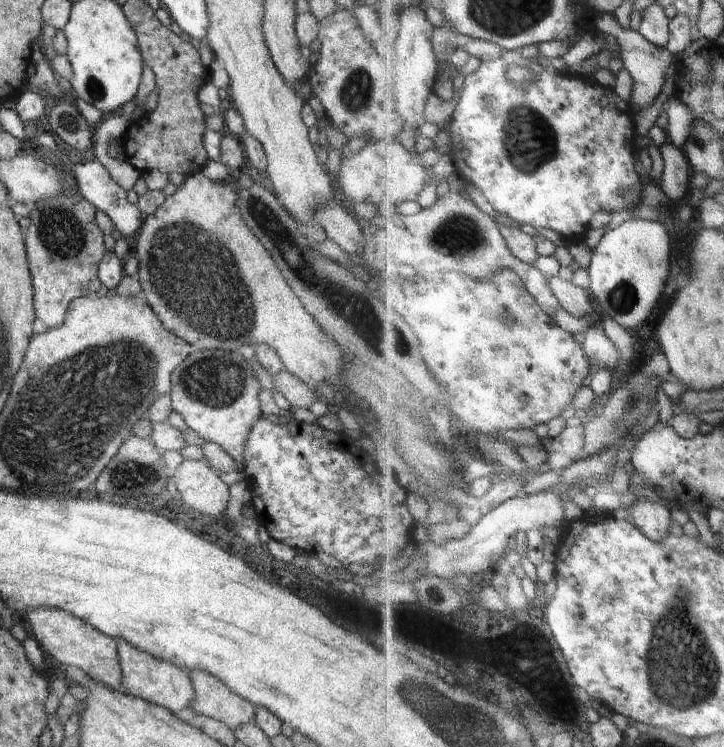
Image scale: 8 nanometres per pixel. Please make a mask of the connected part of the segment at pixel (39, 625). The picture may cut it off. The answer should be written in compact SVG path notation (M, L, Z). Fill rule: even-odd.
M38 607L28 612L29 634L54 662L80 668L94 681L111 689L122 686L122 673L116 641L83 620L57 608Z

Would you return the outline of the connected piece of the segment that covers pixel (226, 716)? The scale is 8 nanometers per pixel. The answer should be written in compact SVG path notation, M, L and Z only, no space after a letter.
M204 671L188 672L195 690L190 707L234 730L241 724L253 722L255 704L232 692L220 679Z

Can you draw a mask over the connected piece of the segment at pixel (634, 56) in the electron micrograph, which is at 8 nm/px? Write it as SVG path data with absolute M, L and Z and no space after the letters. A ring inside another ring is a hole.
M602 13L597 18L597 26L605 34L612 34L620 44L620 52L622 52L625 66L634 82L631 103L641 106L641 110L652 106L666 84L668 68L674 64L673 52L670 52L668 47L660 48L651 43L639 30L620 27L614 13Z

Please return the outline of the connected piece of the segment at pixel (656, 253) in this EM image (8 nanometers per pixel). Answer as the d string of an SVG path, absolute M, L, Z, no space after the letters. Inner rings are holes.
M630 219L617 229L607 231L594 251L589 268L592 275L592 294L602 306L601 312L608 314L627 330L636 326L644 326L658 306L662 294L666 292L666 284L672 272L672 236L671 230L662 222Z

